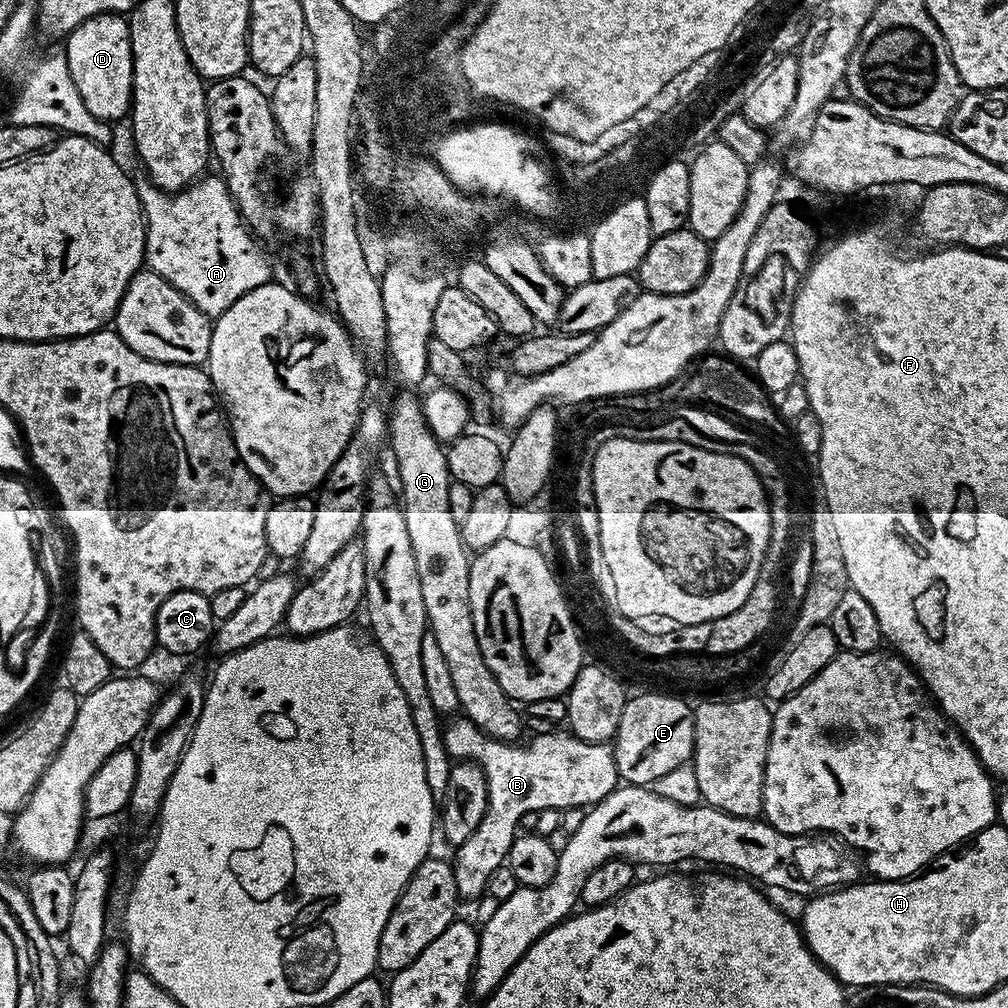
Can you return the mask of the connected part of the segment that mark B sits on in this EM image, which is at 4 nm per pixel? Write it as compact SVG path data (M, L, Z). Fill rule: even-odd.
M467 718L452 720L443 725L444 746L448 755L456 762L471 762L476 764L484 772L486 778L486 790L488 791L488 809L474 834L466 838L466 842L455 845L456 857L451 857L450 863L454 870L454 882L456 883L456 895L468 900L476 900L487 893L488 883L492 872L505 867L508 859L508 851L514 839L516 827L520 819L527 812L544 812L547 808L582 808L598 803L606 794L610 794L618 787L616 775L616 754L611 743L591 744L582 738L572 735L567 730L557 730L550 734L536 734L529 744L525 742L505 742L487 736L474 722Z

